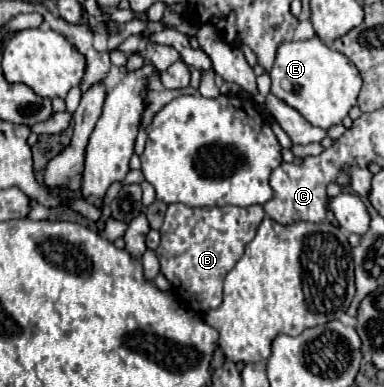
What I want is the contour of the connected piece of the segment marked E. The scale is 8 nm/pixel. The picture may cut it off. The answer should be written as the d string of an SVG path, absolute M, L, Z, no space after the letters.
M319 36L309 40L281 42L269 78L273 96L281 98L285 104L303 114L313 126L323 130L343 122L349 110L357 104L361 90L361 76L353 62L349 62L349 58L345 58L341 52L327 48Z

